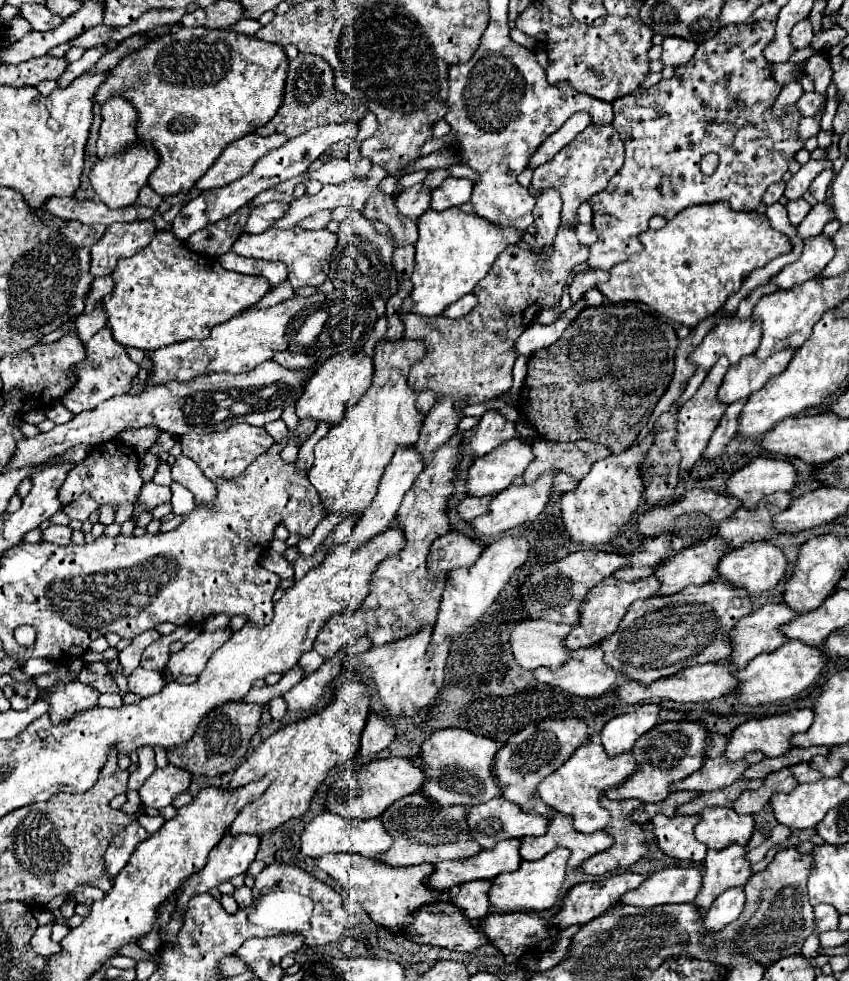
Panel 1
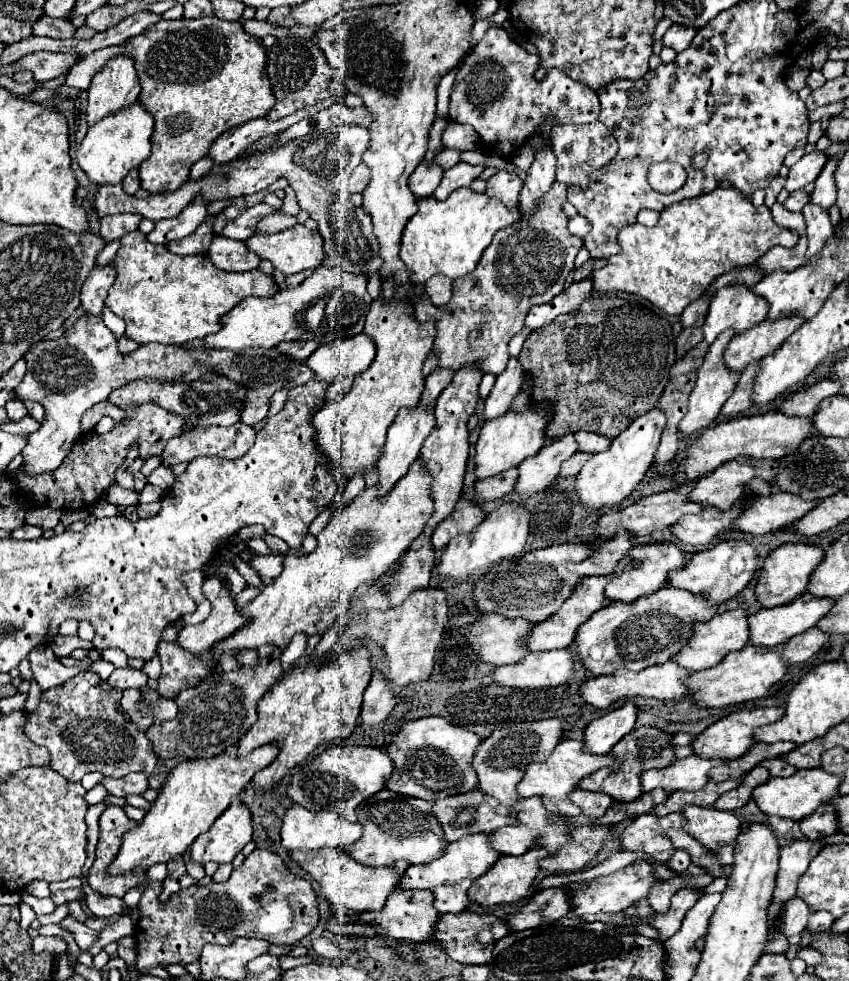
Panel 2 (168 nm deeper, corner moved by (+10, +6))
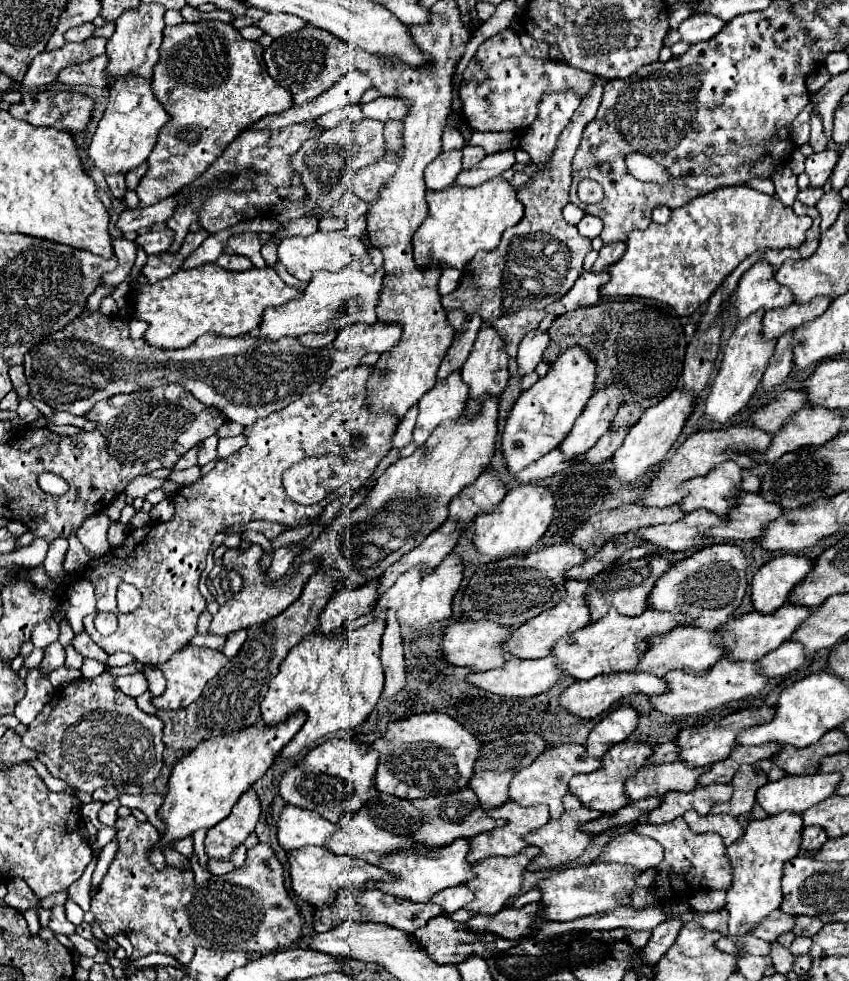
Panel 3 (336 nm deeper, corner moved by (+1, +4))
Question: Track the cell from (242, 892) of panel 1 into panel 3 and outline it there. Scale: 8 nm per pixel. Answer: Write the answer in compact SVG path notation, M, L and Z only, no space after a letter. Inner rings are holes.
M209 859L209 871L213 873L213 875L227 875L227 873L231 873L235 867L233 867L233 863L223 863L223 861L219 861L219 859Z

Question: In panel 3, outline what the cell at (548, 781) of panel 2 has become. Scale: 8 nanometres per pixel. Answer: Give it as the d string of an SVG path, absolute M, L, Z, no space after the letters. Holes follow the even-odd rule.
M557 745L557 747L549 747L529 767L525 767L523 771L519 771L513 777L509 793L511 793L511 799L517 801L523 807L531 807L535 803L547 805L549 811L551 811L551 817L559 819L559 815L563 815L563 797L569 793L571 777L581 775L581 773L593 773L593 771L597 771L601 767L603 767L601 759L587 757L583 745Z

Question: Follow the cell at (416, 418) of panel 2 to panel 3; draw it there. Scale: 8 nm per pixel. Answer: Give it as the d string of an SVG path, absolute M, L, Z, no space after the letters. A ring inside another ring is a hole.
M451 375L447 383L437 383L419 399L419 415L413 429L413 441L419 449L425 447L425 441L437 425L455 421L463 413L463 399L467 399L467 385L461 383L459 375Z

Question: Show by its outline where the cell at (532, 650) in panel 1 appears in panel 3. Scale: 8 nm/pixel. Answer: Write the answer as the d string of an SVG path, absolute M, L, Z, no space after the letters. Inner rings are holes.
M481 619L481 621L455 621L445 629L443 635L443 655L449 663L453 665L463 665L463 667L473 667L475 671L489 671L489 669L497 669L497 667L505 667L507 659L511 655L507 655L505 651L505 641L511 635L511 627L499 625L495 621L489 619Z

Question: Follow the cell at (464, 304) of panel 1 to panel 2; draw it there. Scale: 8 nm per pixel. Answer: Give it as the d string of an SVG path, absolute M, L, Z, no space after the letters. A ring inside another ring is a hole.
M434 275L432 279L426 281L424 293L430 297L434 305L444 305L452 297L452 279L442 277L442 275Z

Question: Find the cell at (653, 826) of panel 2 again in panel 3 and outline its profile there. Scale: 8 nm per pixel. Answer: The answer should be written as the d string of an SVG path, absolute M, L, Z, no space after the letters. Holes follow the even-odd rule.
M629 831L613 837L597 861L631 865L635 867L635 871L643 873L663 861L663 847L651 837Z

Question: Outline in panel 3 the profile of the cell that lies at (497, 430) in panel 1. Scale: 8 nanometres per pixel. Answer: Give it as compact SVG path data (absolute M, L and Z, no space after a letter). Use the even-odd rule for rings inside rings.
M539 329L529 331L523 337L523 341L519 343L519 353L517 353L517 375L519 377L535 371L547 343L549 343L549 335L545 331L539 331Z

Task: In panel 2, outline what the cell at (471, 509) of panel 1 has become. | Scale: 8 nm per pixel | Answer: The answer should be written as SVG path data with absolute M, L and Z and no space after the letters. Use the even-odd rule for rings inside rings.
M512 467L496 477L480 479L476 483L476 497L478 499L498 499L510 495L510 489L514 489L514 481L518 479L518 467Z

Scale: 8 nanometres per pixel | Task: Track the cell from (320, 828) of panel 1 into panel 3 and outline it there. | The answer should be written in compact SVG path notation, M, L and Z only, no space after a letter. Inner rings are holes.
M287 805L277 823L277 839L285 851L295 851L307 845L325 845L339 825L323 819L319 813Z

